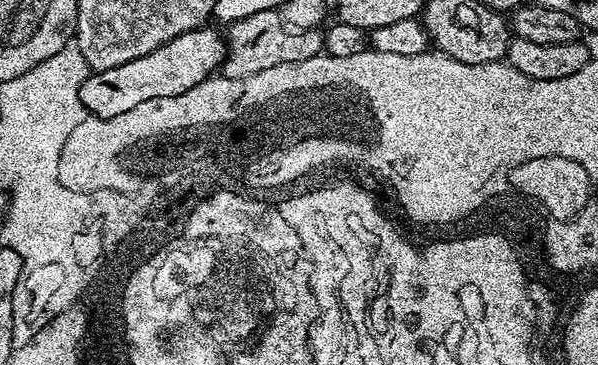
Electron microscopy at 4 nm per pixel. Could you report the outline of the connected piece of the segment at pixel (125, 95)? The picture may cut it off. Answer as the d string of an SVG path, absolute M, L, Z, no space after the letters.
M212 26L190 30L166 42L166 46L158 46L158 50L142 54L142 58L134 58L134 62L125 62L123 66L114 66L114 70L88 75L80 87L84 111L105 120L126 114L126 110L134 110L134 106L142 102L186 94L186 90L194 90L194 86L207 80L223 65L225 51L225 37L221 33L219 36Z

